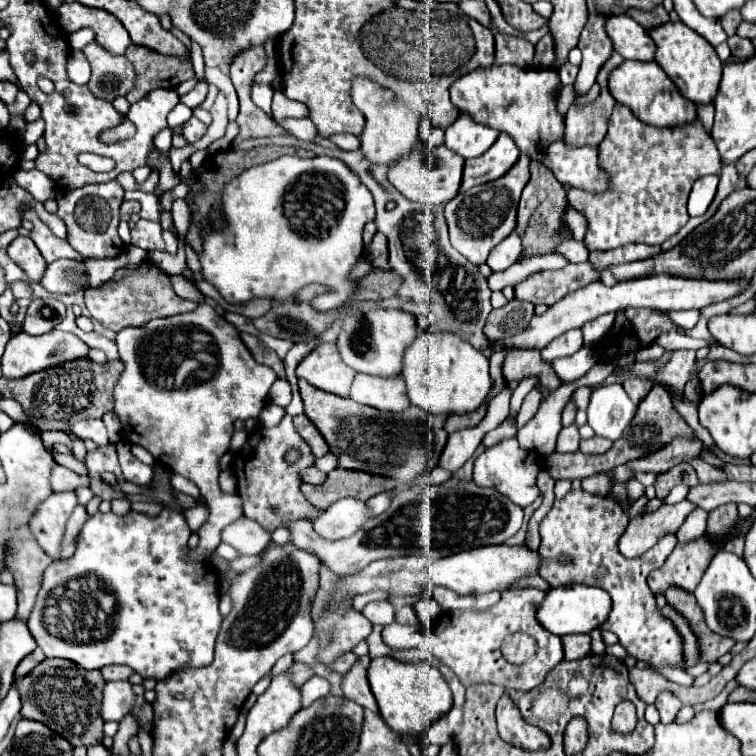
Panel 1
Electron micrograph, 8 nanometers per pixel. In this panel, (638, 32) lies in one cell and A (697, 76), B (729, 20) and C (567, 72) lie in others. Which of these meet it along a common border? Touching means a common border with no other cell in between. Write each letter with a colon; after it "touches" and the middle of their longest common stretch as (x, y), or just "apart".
A: touches (652, 41)
B: apart
C: apart

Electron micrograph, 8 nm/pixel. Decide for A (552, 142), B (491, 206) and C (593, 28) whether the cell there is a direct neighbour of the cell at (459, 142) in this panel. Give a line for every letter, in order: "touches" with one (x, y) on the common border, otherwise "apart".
A: touches (479, 121)
B: apart
C: apart

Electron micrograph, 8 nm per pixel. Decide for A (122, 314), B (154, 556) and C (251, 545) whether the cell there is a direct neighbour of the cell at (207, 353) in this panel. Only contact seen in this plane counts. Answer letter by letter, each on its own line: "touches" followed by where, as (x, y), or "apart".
A: touches (159, 317)
B: touches (194, 560)
C: touches (227, 525)

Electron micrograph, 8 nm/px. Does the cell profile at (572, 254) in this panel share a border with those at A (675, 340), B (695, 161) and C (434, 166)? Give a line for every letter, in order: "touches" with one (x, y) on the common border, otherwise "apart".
A: apart
B: touches (585, 247)
C: apart

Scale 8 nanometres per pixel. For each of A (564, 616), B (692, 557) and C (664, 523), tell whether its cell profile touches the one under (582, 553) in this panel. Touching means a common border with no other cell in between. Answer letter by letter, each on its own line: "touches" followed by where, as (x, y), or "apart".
A: touches (592, 585)
B: touches (658, 568)
C: touches (642, 552)

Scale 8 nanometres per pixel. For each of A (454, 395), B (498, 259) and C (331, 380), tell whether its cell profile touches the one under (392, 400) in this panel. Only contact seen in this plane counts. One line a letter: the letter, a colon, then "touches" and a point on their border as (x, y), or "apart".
A: touches (405, 389)
B: apart
C: touches (350, 384)

